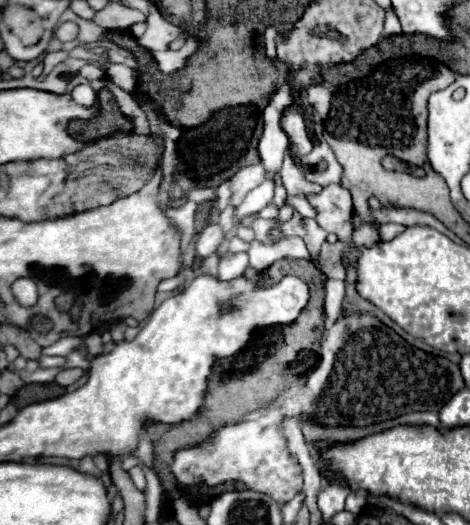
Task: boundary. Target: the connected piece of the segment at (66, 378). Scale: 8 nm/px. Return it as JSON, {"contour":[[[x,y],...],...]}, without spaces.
{"contour":[[[66,368],[66,372],[58,372],[56,382],[60,386],[68,386],[68,384],[74,384],[82,374],[84,374],[84,370],[80,370],[80,368]]]}

